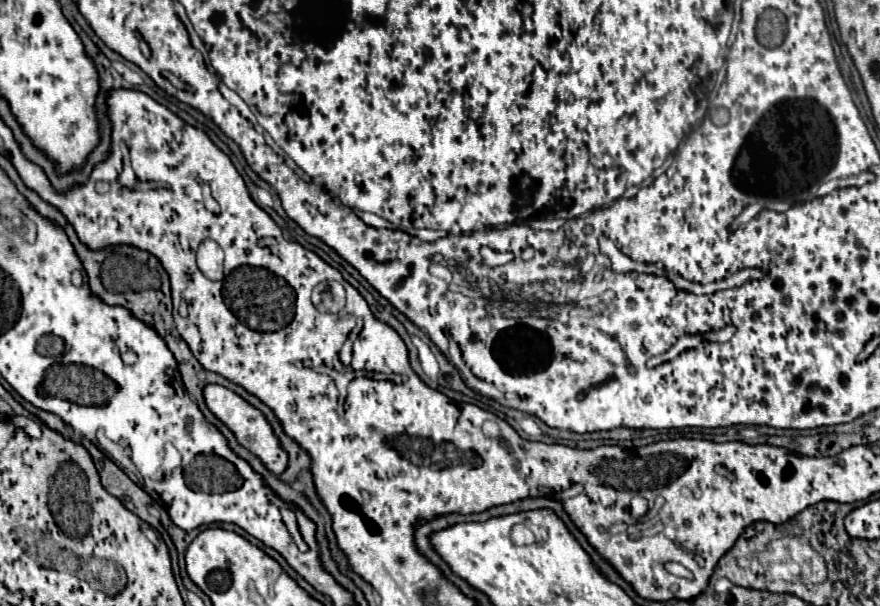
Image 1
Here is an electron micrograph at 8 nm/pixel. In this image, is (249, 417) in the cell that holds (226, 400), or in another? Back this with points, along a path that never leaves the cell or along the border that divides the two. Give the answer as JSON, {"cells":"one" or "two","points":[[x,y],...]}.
{"cells":"one","points":[[239,411]]}

